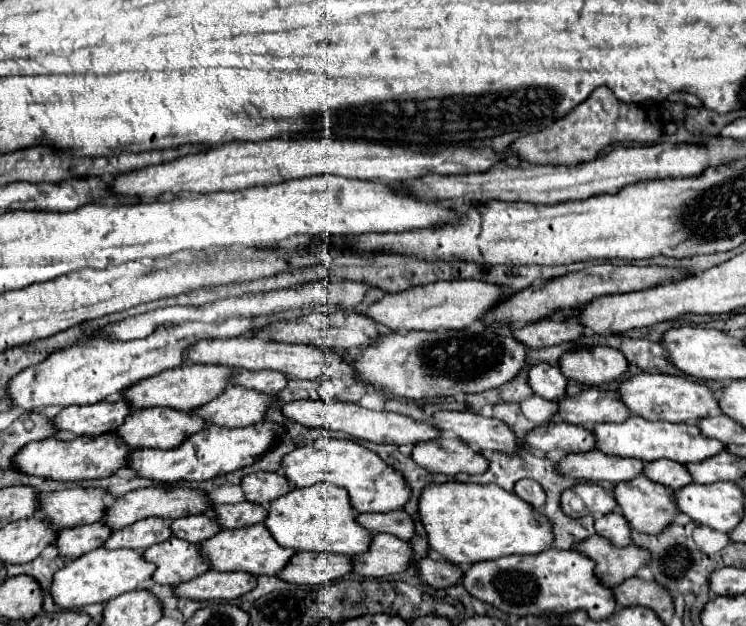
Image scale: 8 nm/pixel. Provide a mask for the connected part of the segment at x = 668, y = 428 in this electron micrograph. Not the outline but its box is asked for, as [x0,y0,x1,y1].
[593,417,725,463]

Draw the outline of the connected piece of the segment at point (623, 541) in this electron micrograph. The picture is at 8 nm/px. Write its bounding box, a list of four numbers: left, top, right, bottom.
[595,511,631,547]

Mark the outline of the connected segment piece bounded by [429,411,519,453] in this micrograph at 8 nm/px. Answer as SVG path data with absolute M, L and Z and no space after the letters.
M439 411L433 415L433 419L429 419L429 423L441 431L457 433L459 439L477 449L503 453L519 451L517 435L507 423L501 423L499 419L487 419L469 411Z

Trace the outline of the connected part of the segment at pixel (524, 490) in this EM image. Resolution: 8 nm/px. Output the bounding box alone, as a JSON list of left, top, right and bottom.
[515,479,545,509]

